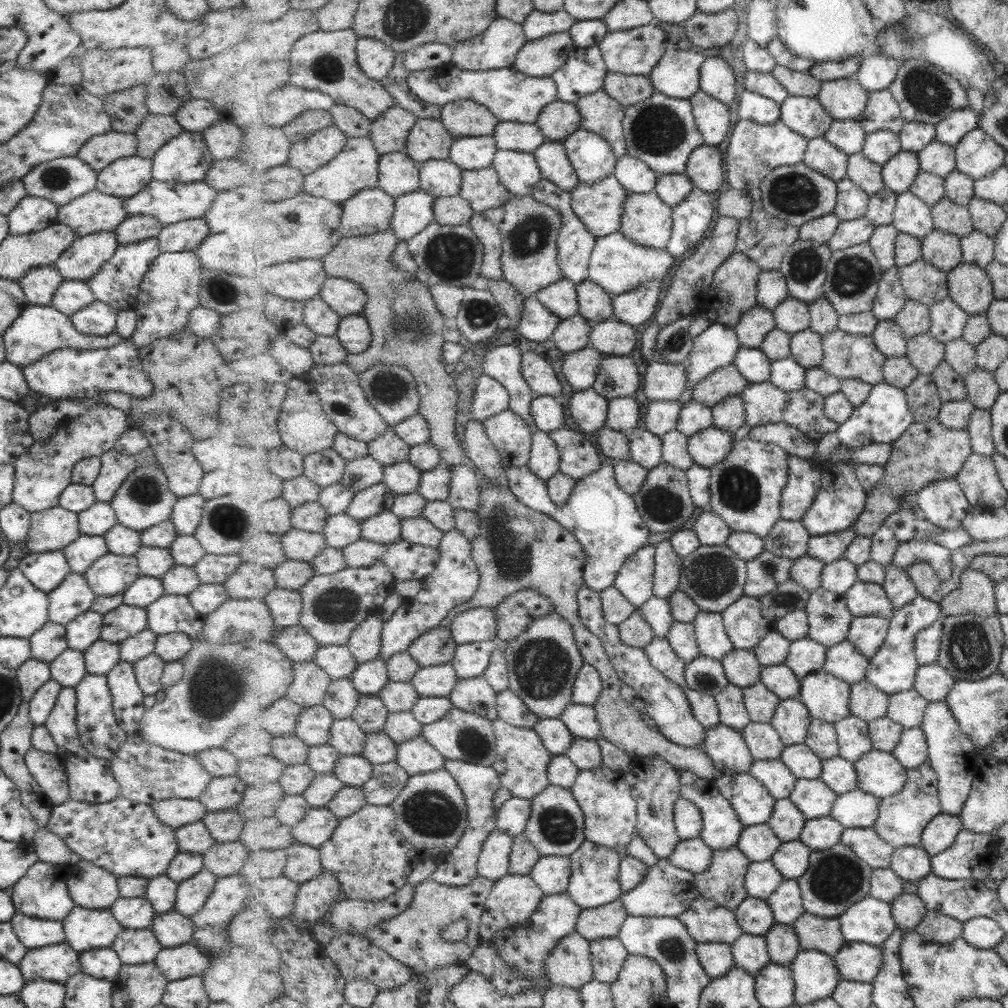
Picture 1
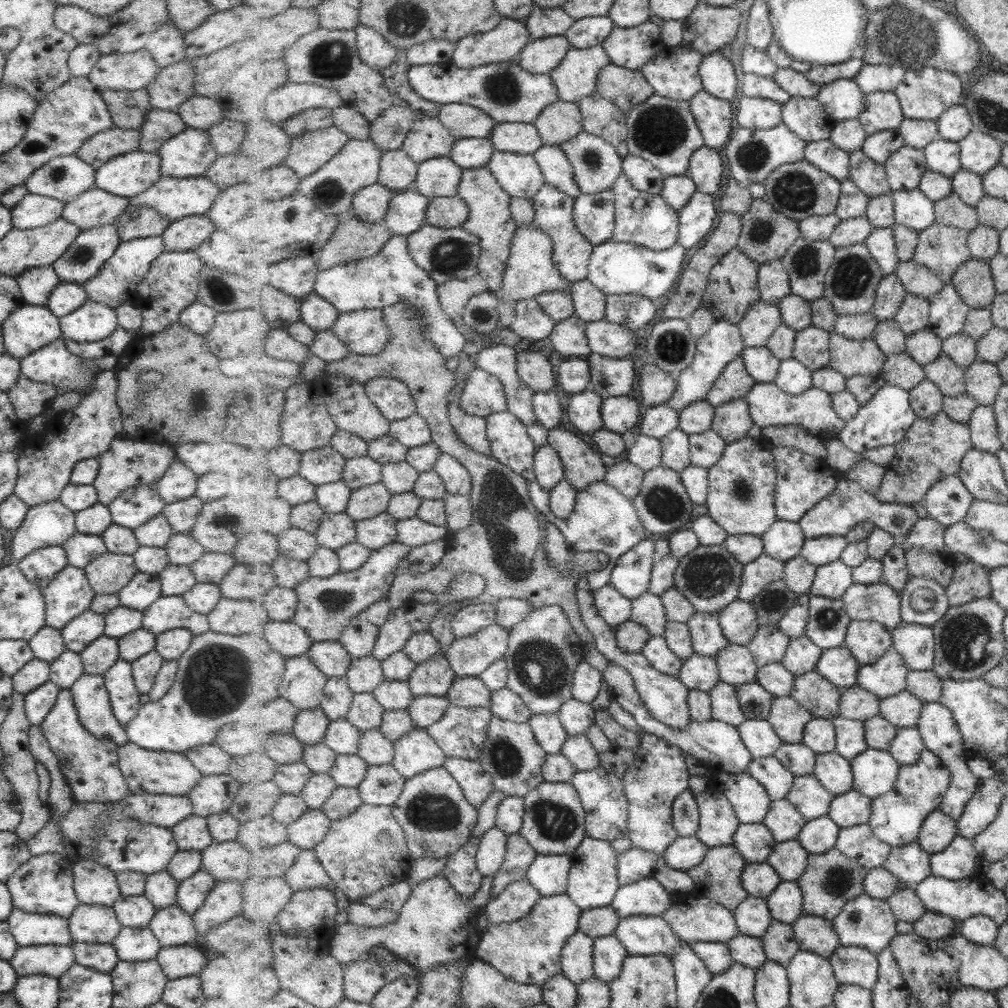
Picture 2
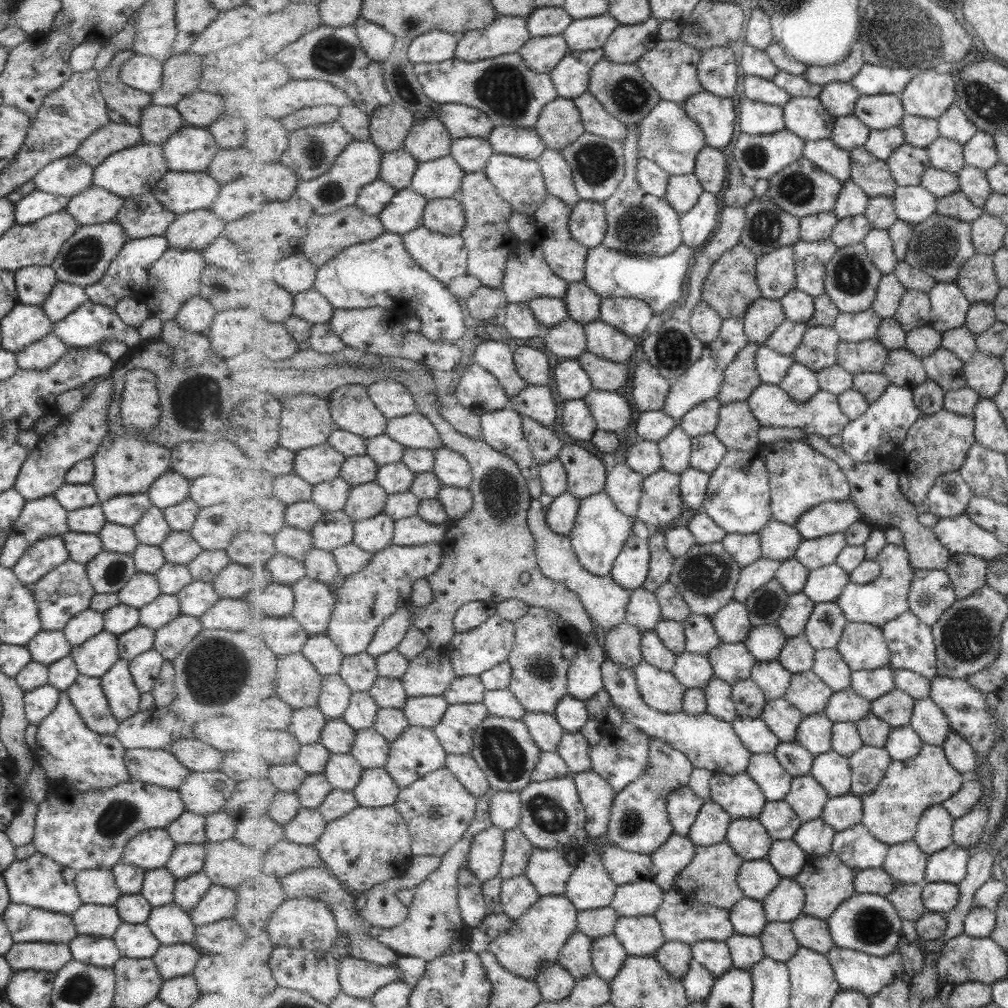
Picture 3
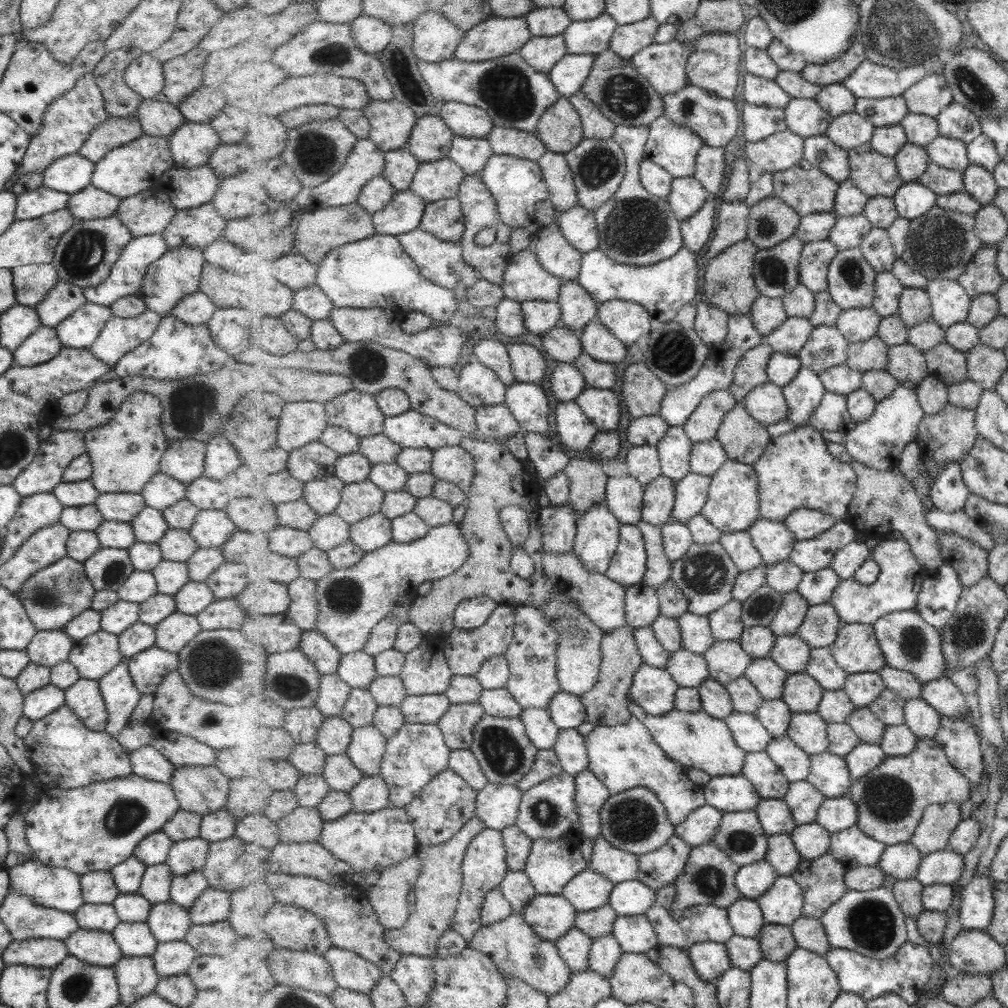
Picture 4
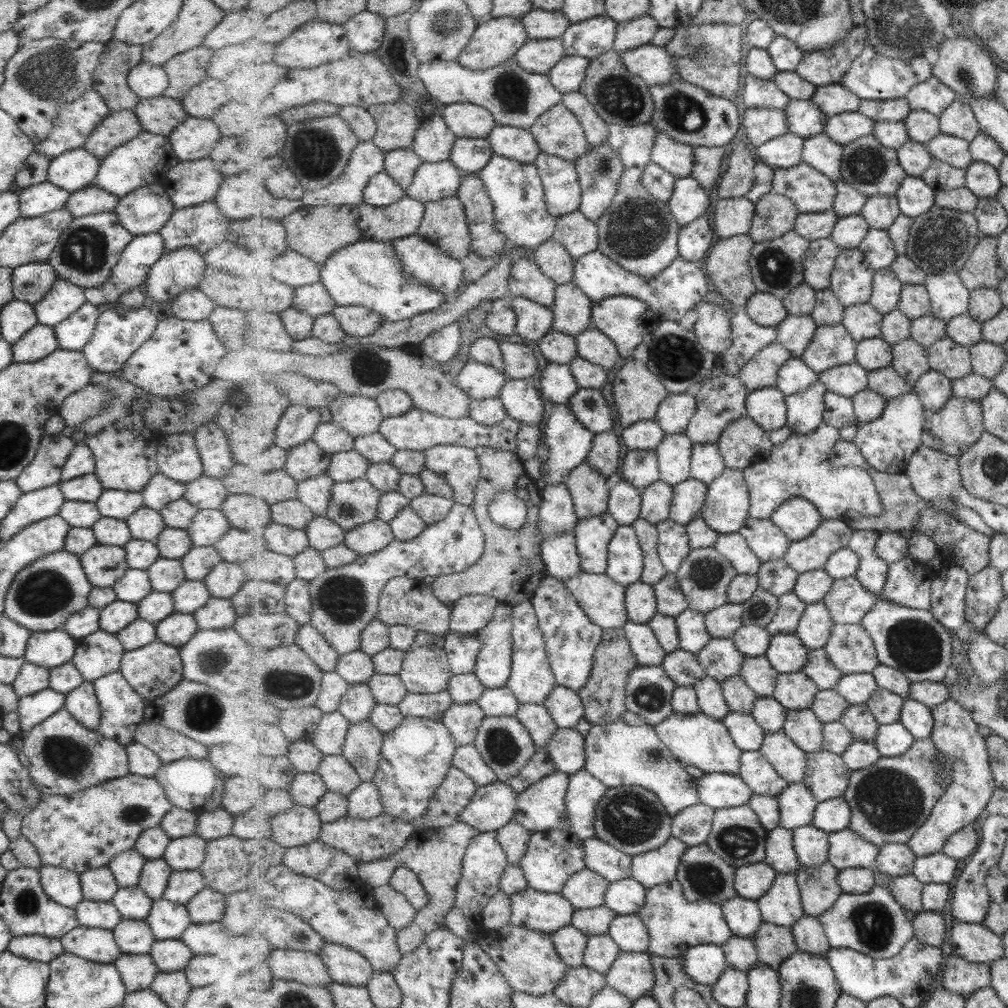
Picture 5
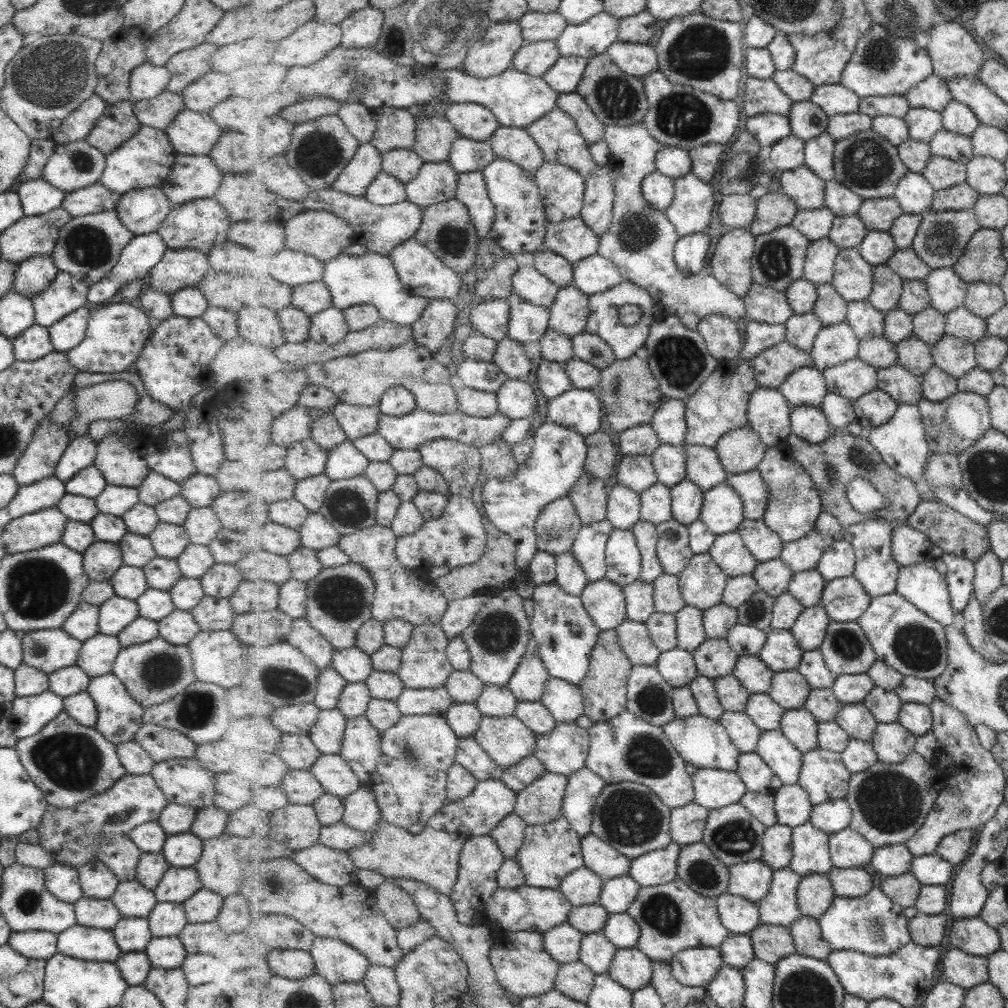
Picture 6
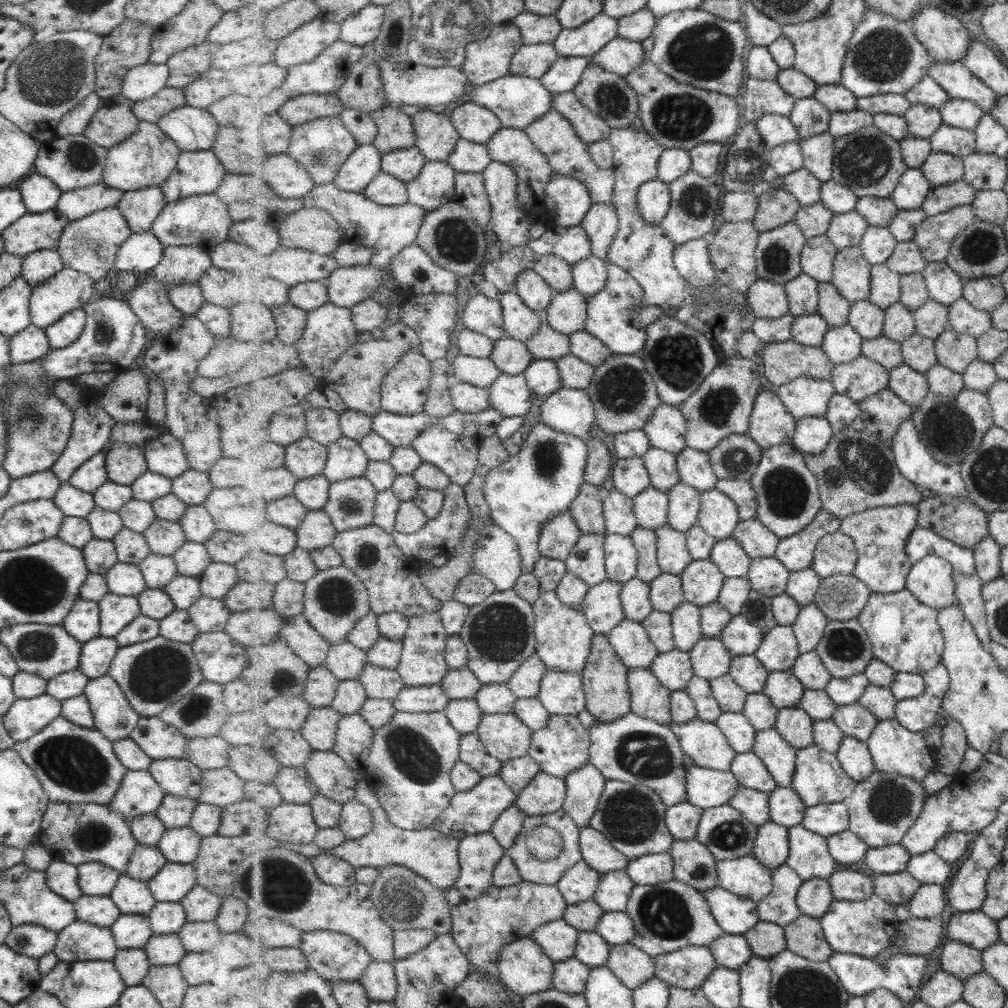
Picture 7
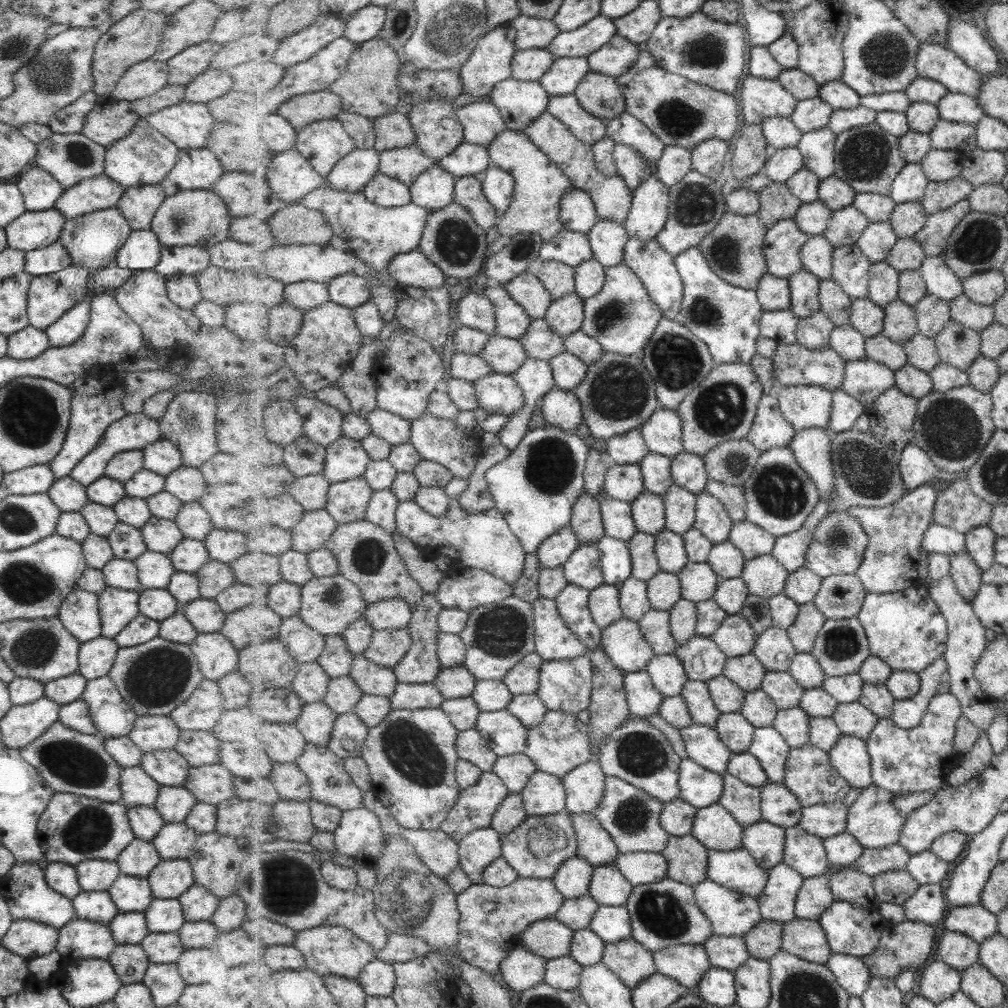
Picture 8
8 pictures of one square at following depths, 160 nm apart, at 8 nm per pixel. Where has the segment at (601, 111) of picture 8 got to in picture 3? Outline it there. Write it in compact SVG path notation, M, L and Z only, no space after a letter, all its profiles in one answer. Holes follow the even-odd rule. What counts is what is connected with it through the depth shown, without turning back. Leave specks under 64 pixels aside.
M603 57L593 68L588 90L603 106L626 125L639 125L650 112L662 102L663 98L658 89L654 87L642 74L636 63L620 64Z

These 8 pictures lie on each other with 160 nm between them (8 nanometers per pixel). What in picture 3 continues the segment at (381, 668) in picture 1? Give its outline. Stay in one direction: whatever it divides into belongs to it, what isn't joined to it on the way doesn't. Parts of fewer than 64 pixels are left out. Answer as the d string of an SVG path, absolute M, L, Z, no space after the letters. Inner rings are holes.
M367 651L353 656L345 656L342 670L339 673L353 692L368 691L380 677L377 659Z

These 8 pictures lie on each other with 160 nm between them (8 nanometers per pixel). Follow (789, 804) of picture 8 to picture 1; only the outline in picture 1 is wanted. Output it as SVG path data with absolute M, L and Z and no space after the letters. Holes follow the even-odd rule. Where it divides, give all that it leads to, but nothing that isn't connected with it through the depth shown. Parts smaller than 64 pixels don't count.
M798 779L790 800L798 806L807 820L829 817L834 811L838 793L821 779Z

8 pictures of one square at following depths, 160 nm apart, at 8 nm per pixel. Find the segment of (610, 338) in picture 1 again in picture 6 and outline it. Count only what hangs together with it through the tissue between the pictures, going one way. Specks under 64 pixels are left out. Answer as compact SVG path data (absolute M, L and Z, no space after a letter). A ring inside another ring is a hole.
M583 332L572 337L574 340L575 356L586 360L603 370L613 364L618 358L611 345L603 337Z

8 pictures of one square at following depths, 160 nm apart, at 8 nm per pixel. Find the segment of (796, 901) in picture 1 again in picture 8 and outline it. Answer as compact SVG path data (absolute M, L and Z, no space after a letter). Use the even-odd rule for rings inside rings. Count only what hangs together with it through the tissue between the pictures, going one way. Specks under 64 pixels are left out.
M784 863L769 870L766 890L757 898L764 918L781 923L795 919L796 900L805 879L801 873Z

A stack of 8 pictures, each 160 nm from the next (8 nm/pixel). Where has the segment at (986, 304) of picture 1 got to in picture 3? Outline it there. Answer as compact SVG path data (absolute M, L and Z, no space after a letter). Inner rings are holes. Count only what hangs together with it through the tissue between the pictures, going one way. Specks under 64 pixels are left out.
M980 253L967 262L955 283L974 303L993 303L1003 288L996 276L994 256Z

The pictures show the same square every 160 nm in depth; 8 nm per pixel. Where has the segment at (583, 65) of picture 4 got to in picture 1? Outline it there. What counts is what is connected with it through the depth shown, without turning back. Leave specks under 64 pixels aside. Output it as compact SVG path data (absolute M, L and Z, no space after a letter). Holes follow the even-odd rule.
M590 46L589 48L576 47L570 52L570 58L551 78L558 85L558 99L576 103L584 96L601 91L604 88L605 80L609 74L606 61L600 46Z

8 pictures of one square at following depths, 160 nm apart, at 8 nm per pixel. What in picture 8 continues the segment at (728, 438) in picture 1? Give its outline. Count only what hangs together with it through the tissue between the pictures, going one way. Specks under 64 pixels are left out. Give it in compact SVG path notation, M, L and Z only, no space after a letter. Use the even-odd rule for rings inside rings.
M683 451L672 459L674 481L696 495L706 490L710 476L706 469L706 460L701 455Z

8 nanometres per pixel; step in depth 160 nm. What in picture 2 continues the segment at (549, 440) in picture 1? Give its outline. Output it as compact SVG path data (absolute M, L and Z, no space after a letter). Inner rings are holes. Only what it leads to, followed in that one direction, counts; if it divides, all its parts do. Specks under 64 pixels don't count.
M550 444L542 446L535 453L534 469L539 484L548 491L559 486L566 478L562 457Z

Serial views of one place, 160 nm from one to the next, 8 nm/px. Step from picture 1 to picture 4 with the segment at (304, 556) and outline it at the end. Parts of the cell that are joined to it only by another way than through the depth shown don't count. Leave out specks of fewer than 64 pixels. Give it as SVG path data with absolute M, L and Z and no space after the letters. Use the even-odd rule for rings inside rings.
M279 525L269 532L270 549L273 552L298 559L314 547L310 532Z

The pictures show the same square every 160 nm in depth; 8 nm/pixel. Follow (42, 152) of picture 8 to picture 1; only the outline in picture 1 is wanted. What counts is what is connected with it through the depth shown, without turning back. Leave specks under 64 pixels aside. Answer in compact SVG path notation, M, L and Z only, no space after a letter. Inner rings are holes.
M69 156L36 164L20 179L29 196L63 206L95 188L96 172L76 156Z

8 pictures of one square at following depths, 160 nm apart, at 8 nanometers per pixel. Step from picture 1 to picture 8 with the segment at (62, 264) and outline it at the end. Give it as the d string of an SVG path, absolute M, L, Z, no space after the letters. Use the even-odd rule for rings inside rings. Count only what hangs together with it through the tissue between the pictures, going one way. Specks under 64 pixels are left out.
M111 207L66 219L57 241L63 246L63 249L67 250L71 266L95 272L115 259L117 250L123 246L124 240L131 231L121 213L115 207Z

